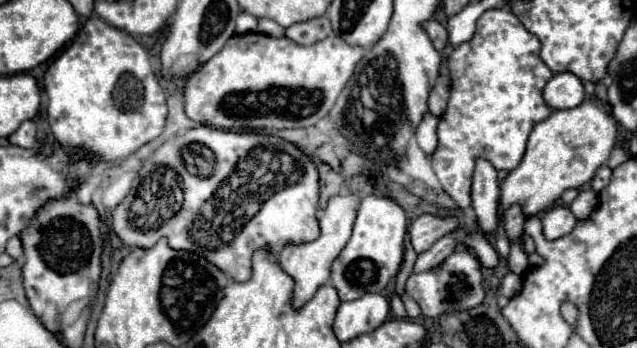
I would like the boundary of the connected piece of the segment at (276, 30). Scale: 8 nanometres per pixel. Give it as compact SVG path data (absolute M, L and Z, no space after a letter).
M261 19L257 31L259 31L259 33L265 33L265 35L271 35L271 37L283 37L283 35L285 35L285 29L279 27L279 25L277 25L275 21L271 21L271 19Z

